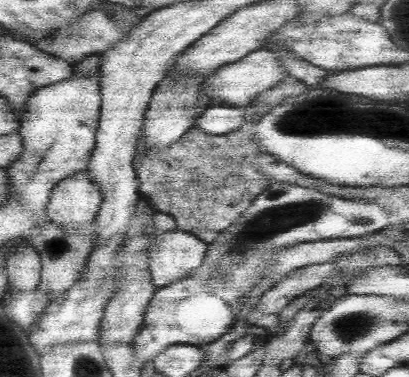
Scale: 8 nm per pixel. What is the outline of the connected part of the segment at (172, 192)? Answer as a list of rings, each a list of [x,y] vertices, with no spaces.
[[[284,77],[268,91],[256,95],[250,103],[252,109],[246,109],[248,125],[242,127],[246,137],[240,139],[238,149],[234,147],[238,145],[238,133],[214,137],[198,131],[196,127],[166,149],[140,145],[134,157],[134,173],[138,173],[138,193],[142,195],[142,201],[148,201],[162,215],[170,215],[178,223],[178,231],[194,233],[194,229],[210,229],[222,233],[232,227],[236,219],[240,219],[240,215],[254,203],[254,199],[272,185],[272,179],[266,173],[260,173],[258,167],[252,167],[254,149],[264,151],[260,143],[252,139],[256,123],[286,97],[298,95],[304,89],[306,85],[302,81]]]

